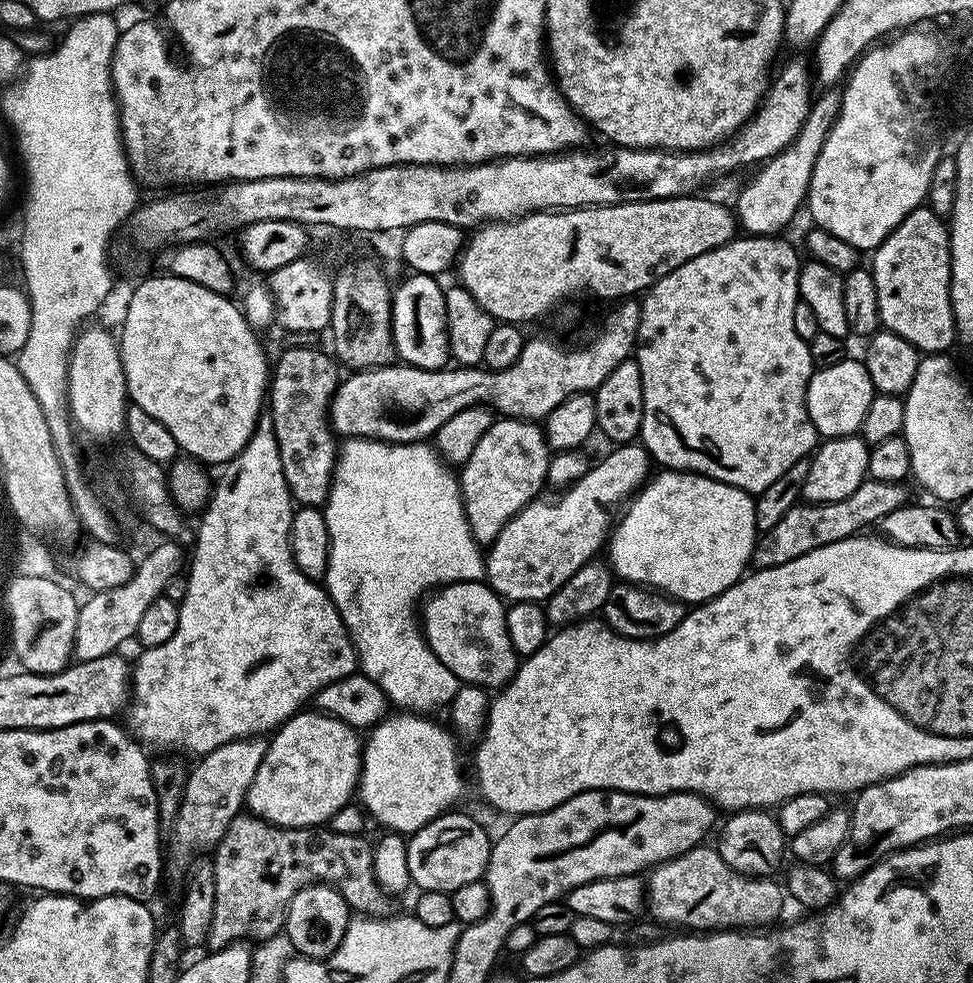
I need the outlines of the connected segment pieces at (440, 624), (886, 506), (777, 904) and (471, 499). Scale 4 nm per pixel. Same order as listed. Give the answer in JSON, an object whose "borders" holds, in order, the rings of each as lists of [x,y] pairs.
{"borders":[[[[475,580],[443,585],[428,599],[422,604],[422,631],[424,641],[430,646],[430,650],[434,650],[437,658],[464,684],[475,684],[485,690],[499,690],[509,684],[517,670],[518,657],[510,642],[510,634],[506,634],[506,604],[496,595],[496,591],[489,588],[487,583]]],[[[867,479],[858,486],[850,498],[842,498],[838,502],[825,504],[809,504],[797,502],[790,510],[786,510],[786,518],[770,526],[770,530],[759,533],[756,537],[756,549],[752,551],[751,563],[757,569],[782,566],[786,562],[794,562],[794,558],[802,558],[802,554],[810,554],[810,550],[818,550],[818,546],[830,546],[830,542],[842,542],[846,538],[863,533],[875,525],[886,514],[898,510],[898,506],[909,503],[910,496],[901,482],[882,482]]],[[[708,847],[692,848],[678,858],[656,865],[647,873],[647,915],[661,925],[681,924],[684,930],[764,930],[775,925],[786,901],[785,889],[781,885],[779,888],[775,879],[767,876],[744,876],[724,861],[719,850]]],[[[511,418],[493,419],[490,430],[482,434],[478,446],[474,446],[474,454],[459,469],[458,479],[460,481],[460,497],[464,500],[464,509],[470,530],[474,534],[477,544],[491,546],[494,538],[519,514],[531,500],[541,495],[540,487],[545,487],[548,478],[548,462],[550,449],[548,439],[544,436],[544,429],[539,423],[531,420],[514,420]]]]}

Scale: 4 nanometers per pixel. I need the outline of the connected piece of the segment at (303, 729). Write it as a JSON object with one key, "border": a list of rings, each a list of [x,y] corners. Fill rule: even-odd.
{"border":[[[301,710],[295,716],[291,716],[286,723],[276,729],[274,735],[268,740],[268,749],[262,758],[262,766],[258,766],[258,774],[254,774],[254,782],[250,782],[250,790],[246,801],[246,808],[251,815],[269,820],[272,824],[277,824],[283,828],[316,828],[324,826],[331,821],[338,810],[342,810],[353,799],[360,782],[360,762],[362,759],[362,736],[357,729],[351,728],[346,722],[342,722],[333,716],[325,716],[319,710]]]}

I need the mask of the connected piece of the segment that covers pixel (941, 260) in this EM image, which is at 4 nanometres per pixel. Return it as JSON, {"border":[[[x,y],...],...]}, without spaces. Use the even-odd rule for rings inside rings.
{"border":[[[927,206],[914,209],[871,253],[870,271],[878,294],[880,323],[885,329],[910,342],[921,353],[944,354],[956,339],[956,319],[952,316],[950,282],[952,281],[952,242],[950,228]]]}

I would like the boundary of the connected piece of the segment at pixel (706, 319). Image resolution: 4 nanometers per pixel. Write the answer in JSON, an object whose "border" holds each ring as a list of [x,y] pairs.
{"border":[[[741,235],[728,244],[718,246],[706,254],[698,254],[698,258],[690,258],[690,262],[682,262],[678,270],[670,270],[639,301],[640,325],[636,331],[636,347],[634,359],[642,374],[642,426],[639,439],[648,450],[657,465],[677,472],[697,472],[700,476],[709,476],[718,482],[726,482],[730,486],[742,489],[749,494],[759,494],[771,486],[794,462],[811,457],[818,444],[818,433],[808,413],[808,383],[814,371],[812,355],[808,349],[808,341],[798,338],[798,330],[794,330],[794,306],[800,299],[800,265],[802,257],[788,240],[780,240],[779,235],[754,236]]]}

